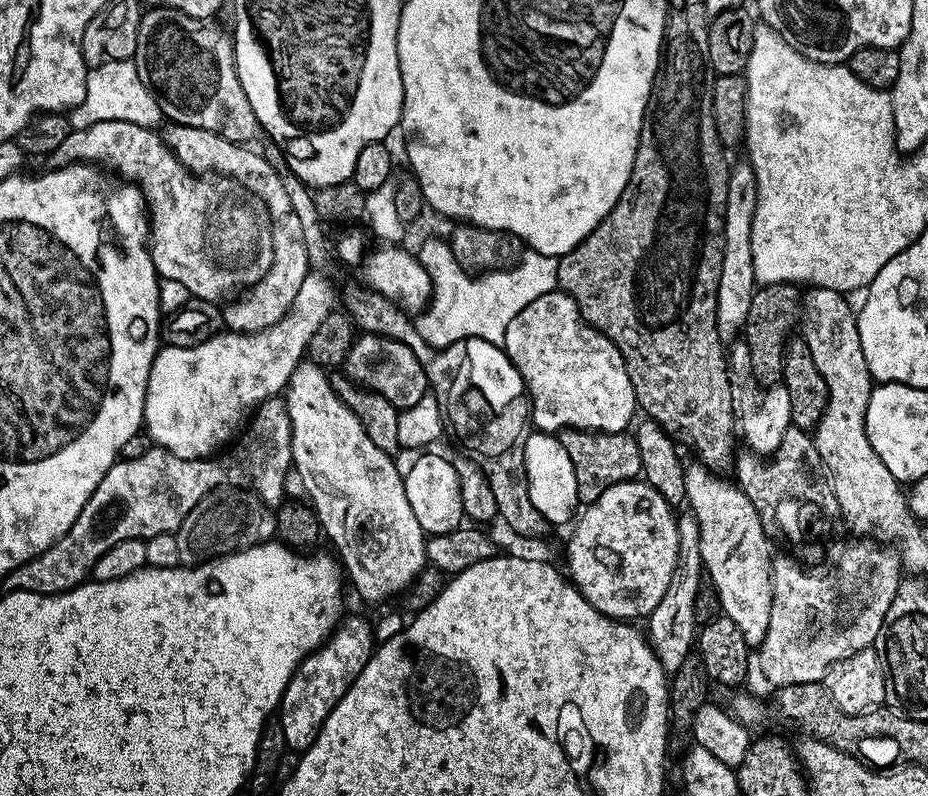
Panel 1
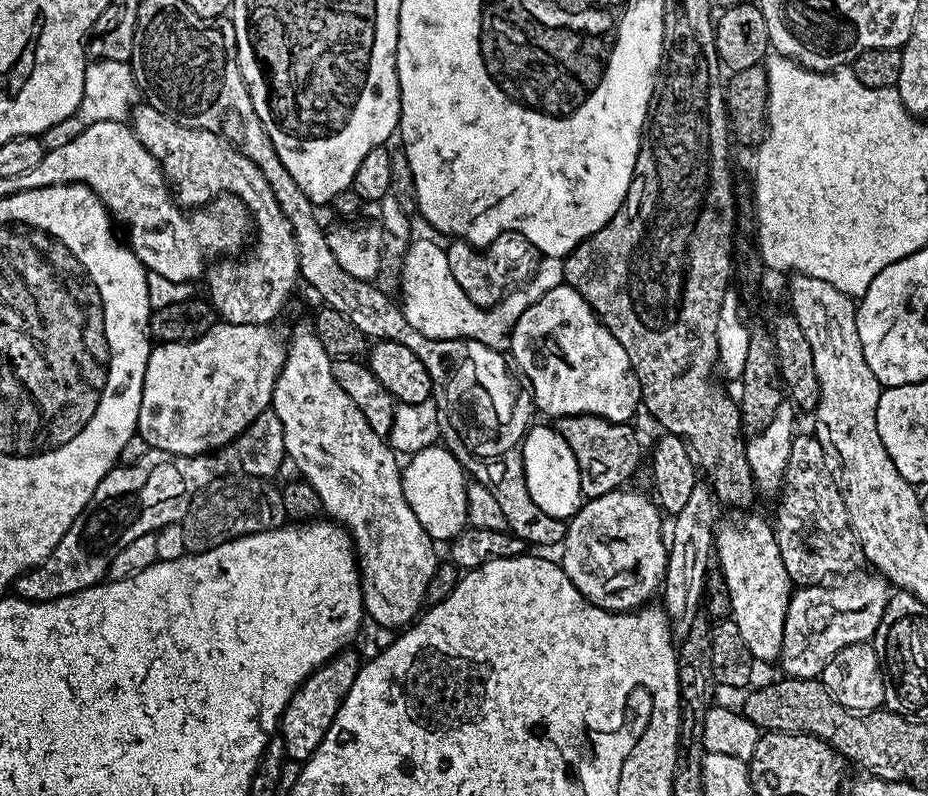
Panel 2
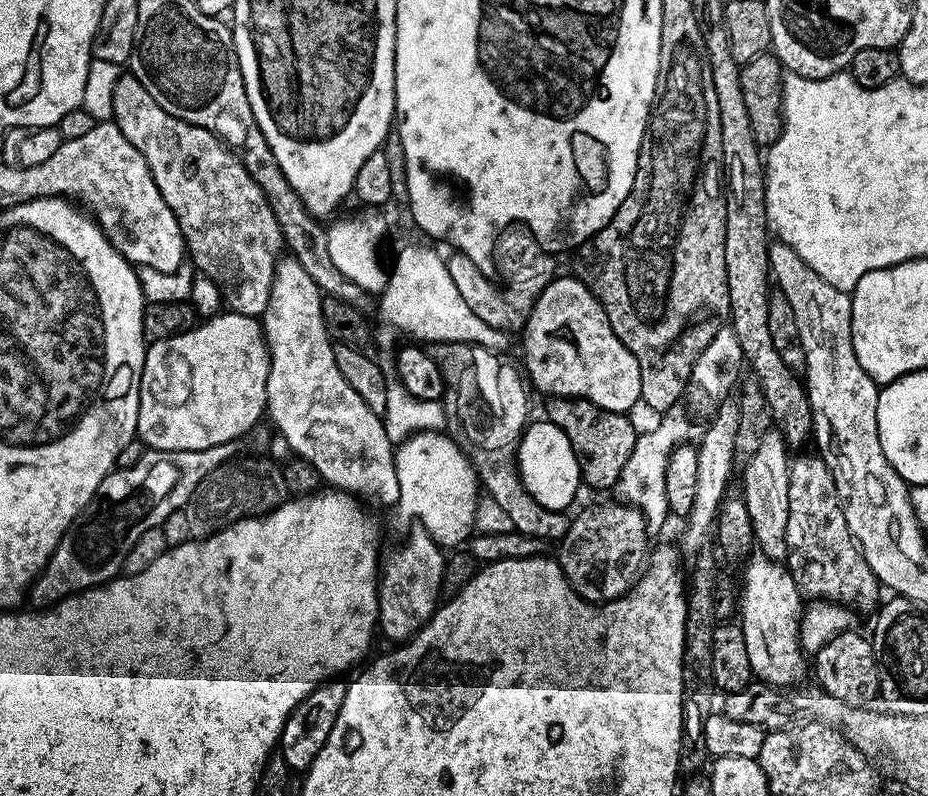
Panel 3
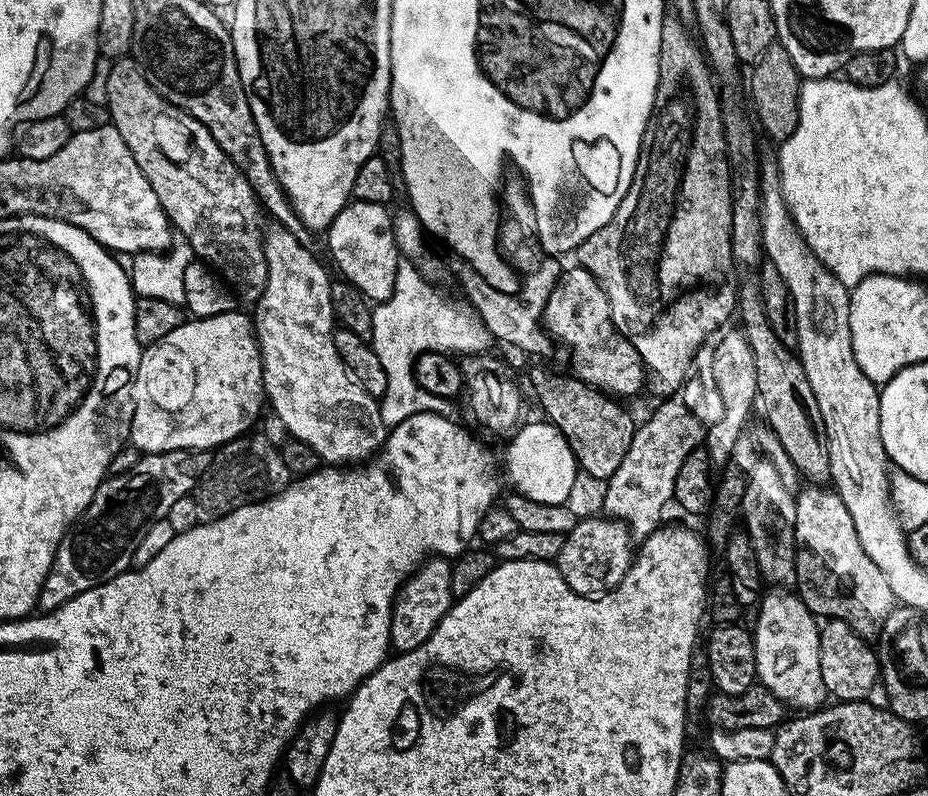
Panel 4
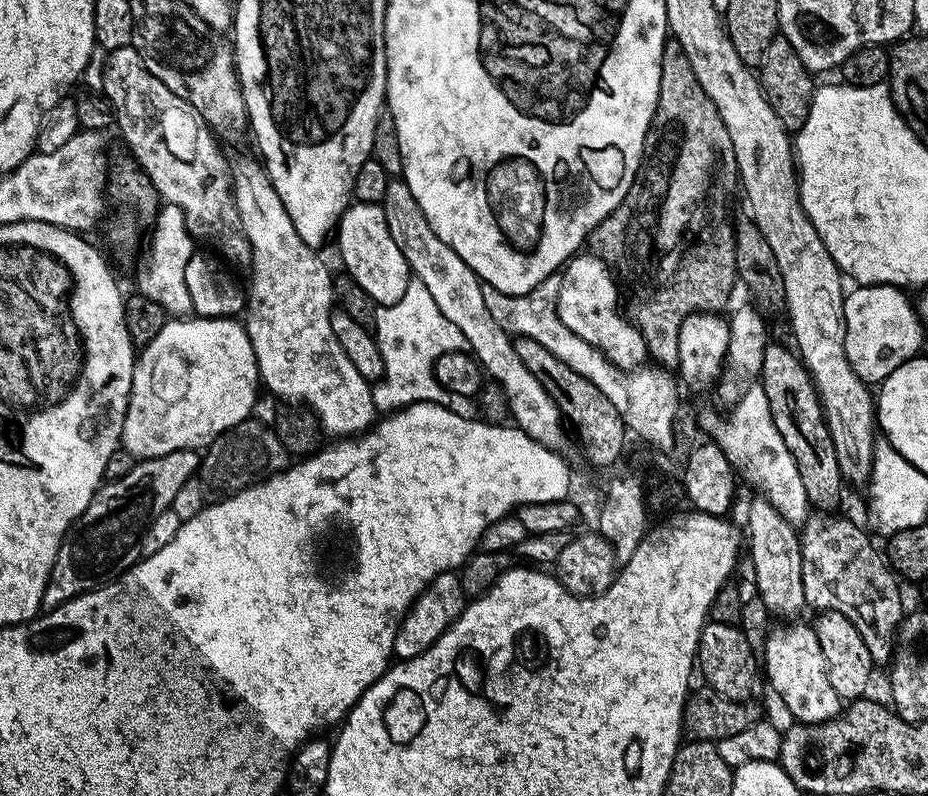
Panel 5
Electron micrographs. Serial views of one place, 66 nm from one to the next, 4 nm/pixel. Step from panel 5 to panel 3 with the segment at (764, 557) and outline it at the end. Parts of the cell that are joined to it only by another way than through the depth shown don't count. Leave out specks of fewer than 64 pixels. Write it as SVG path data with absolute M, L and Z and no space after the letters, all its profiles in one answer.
M772 430L763 438L762 446L743 465L742 495L750 510L755 547L770 560L783 561L788 555L786 522L790 518L790 449L779 431Z

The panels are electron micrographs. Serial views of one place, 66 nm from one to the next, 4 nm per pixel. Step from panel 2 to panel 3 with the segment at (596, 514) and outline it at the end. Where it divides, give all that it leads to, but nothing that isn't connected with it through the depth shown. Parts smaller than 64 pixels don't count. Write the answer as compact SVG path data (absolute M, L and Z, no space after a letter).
M623 502L616 504L596 504L588 508L577 520L573 519L568 525L568 533L559 541L560 556L558 563L568 579L573 590L586 600L593 602L607 602L617 600L619 596L627 596L632 585L636 583L646 564L646 557L650 551L648 523L638 508L631 508Z

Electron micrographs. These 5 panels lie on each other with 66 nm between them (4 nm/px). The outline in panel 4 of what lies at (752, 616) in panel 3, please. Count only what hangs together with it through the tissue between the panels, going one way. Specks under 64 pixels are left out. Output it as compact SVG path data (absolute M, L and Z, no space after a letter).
M772 590L767 596L768 593L759 601L756 628L751 629L757 681L789 709L819 709L829 699L829 694L822 682L817 617L800 601L799 595L791 591Z

